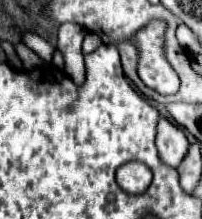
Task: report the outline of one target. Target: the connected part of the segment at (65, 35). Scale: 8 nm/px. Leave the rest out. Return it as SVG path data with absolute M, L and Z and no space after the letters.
M62 23L58 29L58 45L56 49L64 57L64 71L66 75L82 85L84 83L84 59L82 59L82 39L86 29L74 23Z

